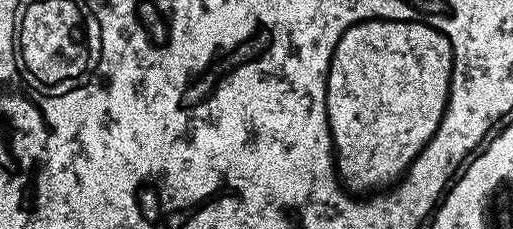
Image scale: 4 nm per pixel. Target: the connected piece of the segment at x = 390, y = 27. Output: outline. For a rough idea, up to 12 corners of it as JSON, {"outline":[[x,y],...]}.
{"outline":[[362,20],[327,75],[335,171],[386,190],[433,138],[446,32]]}

